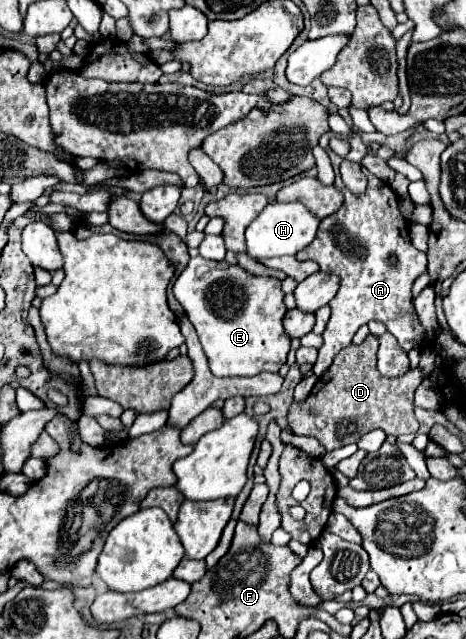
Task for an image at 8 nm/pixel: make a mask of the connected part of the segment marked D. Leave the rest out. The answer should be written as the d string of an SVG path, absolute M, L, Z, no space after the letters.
M369 335L361 345L351 343L335 355L333 365L319 377L311 395L303 403L291 405L287 419L295 435L311 435L327 451L333 451L347 443L357 443L373 429L383 429L393 437L417 433L419 423L413 415L413 393L423 381L421 369L417 367L393 379L383 377L377 371L377 347L379 341Z

